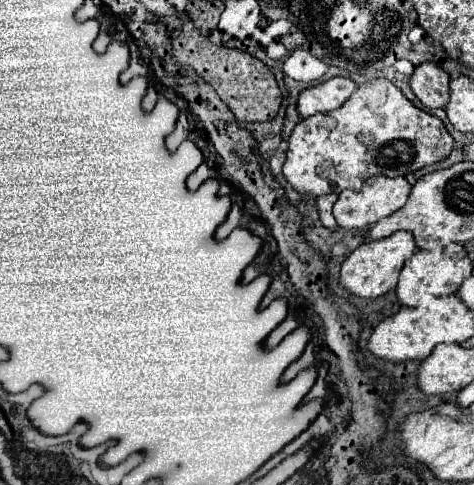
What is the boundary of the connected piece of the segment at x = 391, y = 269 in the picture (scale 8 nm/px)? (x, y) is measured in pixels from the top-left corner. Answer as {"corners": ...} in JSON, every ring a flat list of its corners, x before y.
{"corners":[[395,232,389,238,369,240,345,258,341,266,341,286,361,298,383,296,397,286,397,280,399,280,397,276,403,264,415,254,415,250,417,250,417,244,415,244,415,238,411,238,411,232]]}

